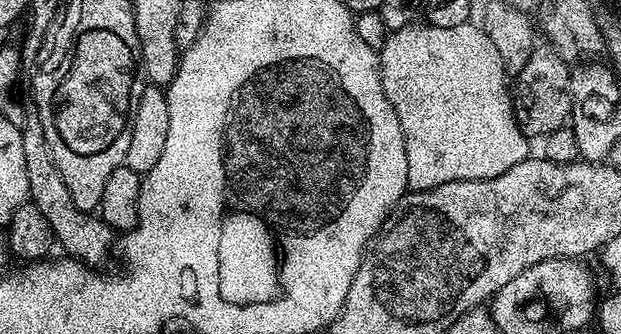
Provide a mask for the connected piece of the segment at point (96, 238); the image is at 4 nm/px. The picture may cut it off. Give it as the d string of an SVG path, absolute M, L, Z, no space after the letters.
M35 107L25 108L24 126L21 128L22 151L26 154L26 179L28 180L28 195L31 204L42 211L46 223L50 223L53 238L64 248L67 256L83 261L86 265L100 267L112 249L114 230L102 220L95 212L87 213L82 207L77 207L69 189L66 179L58 171L52 158L50 143L46 143L46 131L42 131L40 116Z

